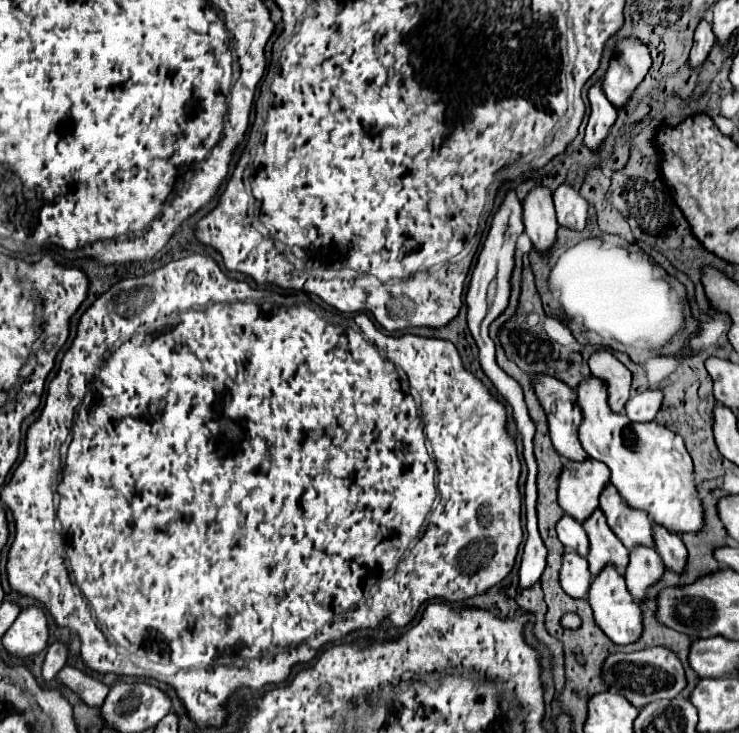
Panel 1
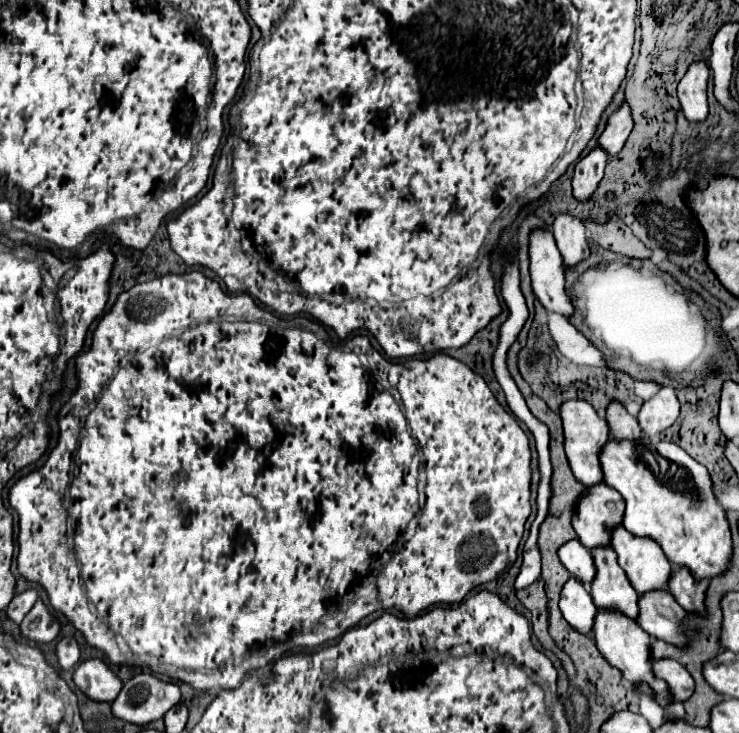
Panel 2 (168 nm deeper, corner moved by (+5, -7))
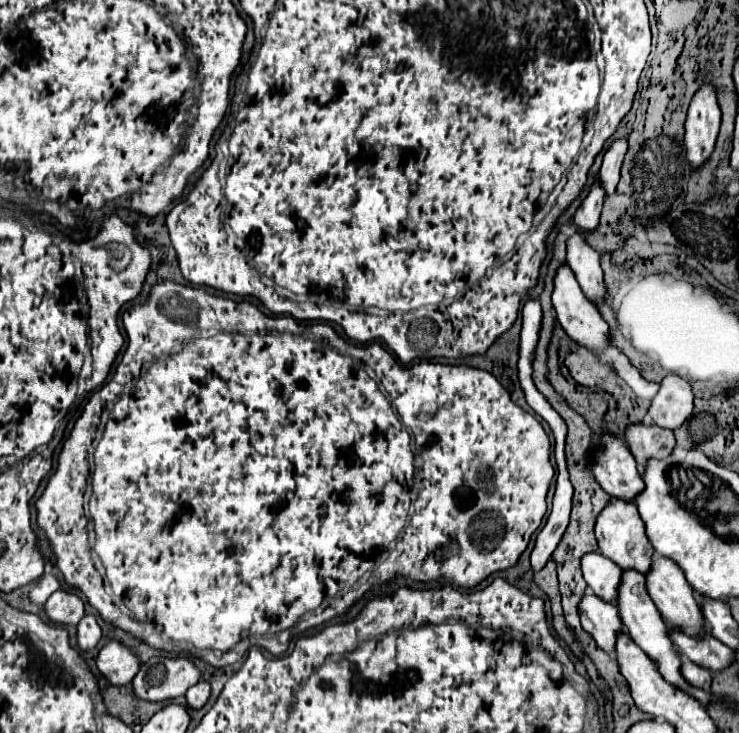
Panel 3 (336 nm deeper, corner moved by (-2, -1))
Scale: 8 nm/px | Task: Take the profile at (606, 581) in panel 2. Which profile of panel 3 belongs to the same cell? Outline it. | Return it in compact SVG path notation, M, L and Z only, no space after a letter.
M623 570L623 586L619 586L619 616L621 616L621 622L623 626L627 628L627 632L631 634L631 638L657 662L659 666L659 672L663 674L663 678L667 678L667 682L671 682L673 686L679 686L681 690L689 692L691 696L699 698L701 704L707 704L711 700L715 700L713 694L705 692L705 690L699 690L699 688L691 688L681 672L679 672L679 666L681 666L681 660L679 660L679 652L675 648L675 644L669 640L667 636L667 626L659 614L659 610L655 608L655 604L651 602L649 594L647 594L647 588L645 588L645 576L643 574L635 574L635 570Z

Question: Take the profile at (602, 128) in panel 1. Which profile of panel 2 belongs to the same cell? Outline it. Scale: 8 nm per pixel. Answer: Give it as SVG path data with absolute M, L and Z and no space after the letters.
M594 148L586 158L576 162L572 186L574 186L574 198L578 202L586 202L592 198L592 194L596 192L596 188L604 176L606 162L608 162L608 156L604 156L604 152L600 152L600 148Z

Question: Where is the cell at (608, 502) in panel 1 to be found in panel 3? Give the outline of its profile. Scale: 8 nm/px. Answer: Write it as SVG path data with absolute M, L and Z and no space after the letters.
M655 556L655 566L651 566L651 574L645 576L645 582L647 582L647 592L651 594L651 600L655 602L655 606L659 608L659 612L663 614L663 620L667 624L677 624L687 634L701 632L701 626L705 624L705 620L701 616L697 598L693 596L689 582L683 578L683 570L679 570L679 566L675 566L675 562L671 562L671 558Z

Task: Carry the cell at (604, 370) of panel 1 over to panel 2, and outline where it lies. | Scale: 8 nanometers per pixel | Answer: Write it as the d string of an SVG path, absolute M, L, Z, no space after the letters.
M612 402L606 412L606 422L610 426L610 434L614 440L640 440L640 426L634 416L626 412L626 408L618 402Z

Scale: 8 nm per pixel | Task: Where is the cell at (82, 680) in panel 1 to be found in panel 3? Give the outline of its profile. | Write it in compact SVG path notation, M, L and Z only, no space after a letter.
M117 640L105 644L97 654L97 668L111 686L125 686L139 670L139 658Z

